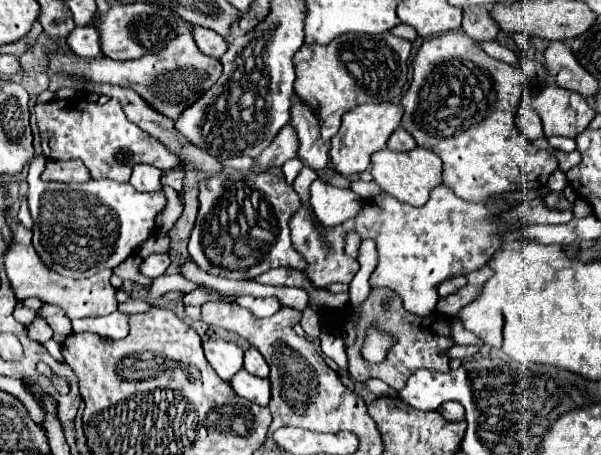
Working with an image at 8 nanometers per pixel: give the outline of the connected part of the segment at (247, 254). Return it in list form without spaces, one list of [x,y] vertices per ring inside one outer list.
[[[222,170],[198,184],[200,210],[188,242],[190,258],[208,274],[248,280],[268,268],[290,266],[306,270],[306,262],[290,244],[290,216],[302,206],[298,192],[284,178],[262,172]]]

